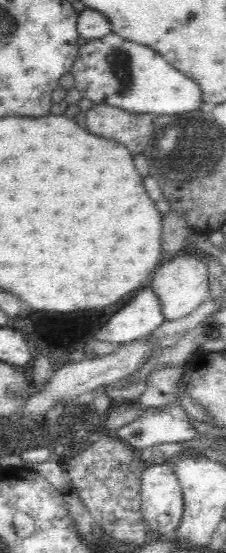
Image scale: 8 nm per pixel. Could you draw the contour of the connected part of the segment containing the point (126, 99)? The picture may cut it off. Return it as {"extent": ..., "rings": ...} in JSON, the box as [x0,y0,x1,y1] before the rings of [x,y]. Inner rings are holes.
{"extent":[72,31,202,114],"rings":[[[111,31],[103,38],[81,42],[72,64],[74,85],[82,98],[135,114],[183,114],[202,105],[201,87],[179,72],[156,50]]]}

